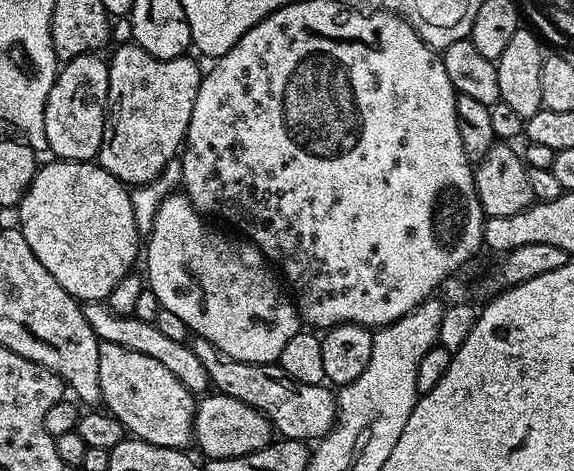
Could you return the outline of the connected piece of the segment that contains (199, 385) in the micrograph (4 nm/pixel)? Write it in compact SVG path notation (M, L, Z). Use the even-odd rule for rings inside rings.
M107 301L86 302L83 303L82 309L86 324L90 324L90 328L101 342L122 344L122 348L127 350L142 352L144 356L154 356L154 360L170 368L170 372L174 372L174 376L178 376L178 380L182 380L182 384L186 384L186 388L192 391L193 395L203 395L209 389L210 383L206 376L206 368L202 368L202 360L194 356L191 345L187 341L170 339L165 333L159 331L155 322L147 322L130 314L114 312L108 307Z

